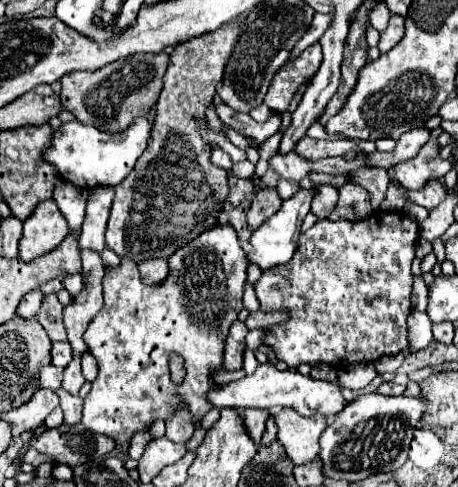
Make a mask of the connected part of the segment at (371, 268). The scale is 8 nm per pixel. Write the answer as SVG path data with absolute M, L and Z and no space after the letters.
M375 211L375 213L377 215L371 215L369 219L363 219L363 221L357 221L357 223L329 221L329 219L317 221L307 233L303 233L299 237L299 247L297 247L293 259L285 265L277 265L269 271L263 271L263 275L255 283L255 295L259 299L261 311L265 311L265 313L287 311L289 313L289 319L285 323L265 327L265 337L263 337L263 345L271 347L275 357L285 361L289 367L297 367L301 363L309 363L309 365L329 363L333 367L345 367L345 365L351 365L351 363L357 363L357 361L377 361L385 355L397 355L399 351L403 351L407 347L407 317L411 313L411 283L413 283L411 261L415 257L415 243L417 243L417 237L419 237L419 225L401 211L395 211L395 213Z

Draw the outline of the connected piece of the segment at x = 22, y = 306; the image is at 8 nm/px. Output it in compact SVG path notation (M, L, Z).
M39 289L29 291L29 293L21 299L21 303L17 305L17 315L23 317L23 319L33 319L33 315L35 315L35 313L39 311L39 307L41 307L41 299L43 299L43 293L41 293Z

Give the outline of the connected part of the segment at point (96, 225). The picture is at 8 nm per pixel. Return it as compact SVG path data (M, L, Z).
M97 187L89 191L87 199L87 215L83 221L83 233L79 237L81 247L97 249L99 253L105 247L105 227L107 227L107 217L113 201L113 189L111 187Z

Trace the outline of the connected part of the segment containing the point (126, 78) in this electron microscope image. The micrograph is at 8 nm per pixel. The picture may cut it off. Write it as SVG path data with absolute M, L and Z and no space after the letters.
M137 53L121 61L113 61L97 71L77 71L61 79L61 103L77 121L101 127L103 131L125 131L137 115L145 115L157 103L163 75L167 71L167 53Z

